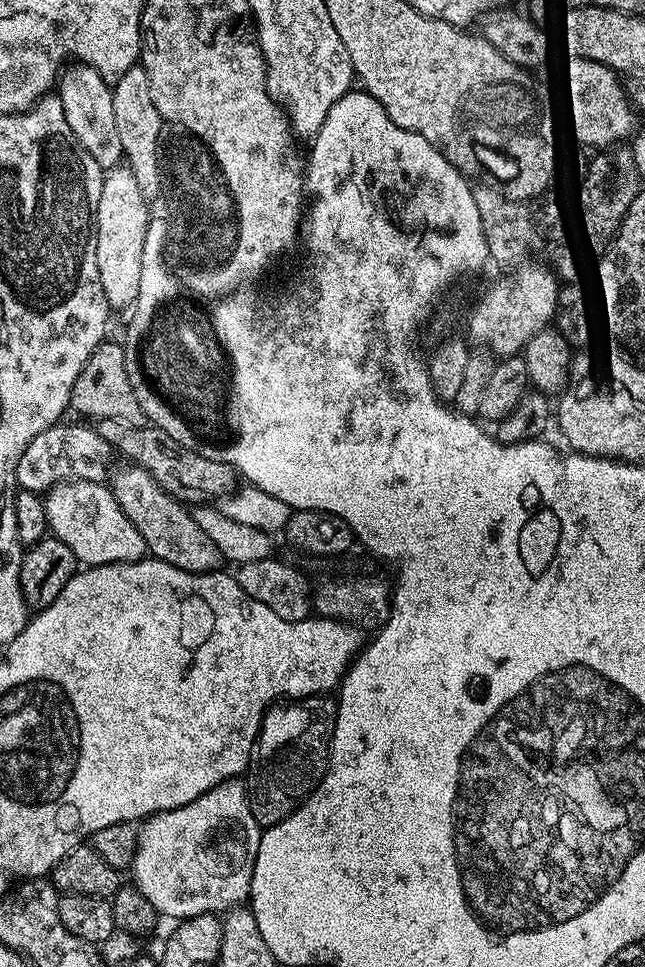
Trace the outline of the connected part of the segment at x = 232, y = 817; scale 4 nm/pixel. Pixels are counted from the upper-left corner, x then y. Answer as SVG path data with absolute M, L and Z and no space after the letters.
M239 779L222 782L181 808L156 812L139 825L138 831L140 837L130 869L131 883L146 894L150 906L161 917L173 916L173 921L179 922L207 912L224 914L249 899L262 829L250 810L248 793Z

